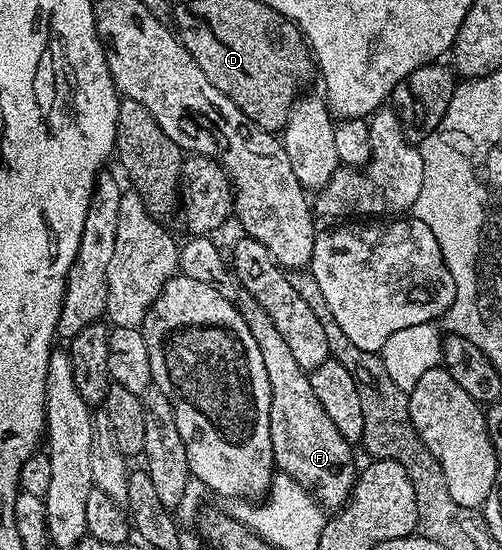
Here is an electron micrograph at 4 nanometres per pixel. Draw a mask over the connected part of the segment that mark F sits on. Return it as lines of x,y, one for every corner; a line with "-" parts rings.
243,294
240,297
237,300
239,313
245,318
245,326
249,326
249,334
253,334
253,342
257,342
261,350
265,374
269,374
269,436
273,442
275,467
310,489
324,509
338,510
349,500
356,482
352,441
343,437
341,430
333,426
329,414
325,414
320,399
313,394
310,375
297,366
297,358
293,358
285,338
281,338
277,326
273,326
273,318
265,314
265,306
252,296

